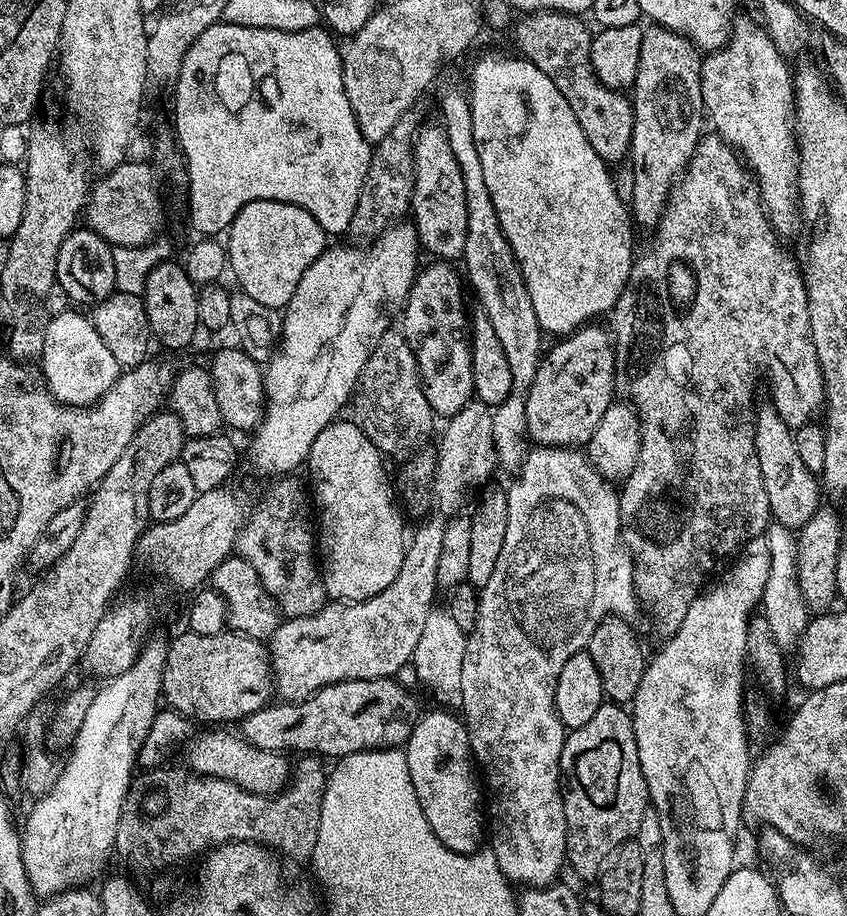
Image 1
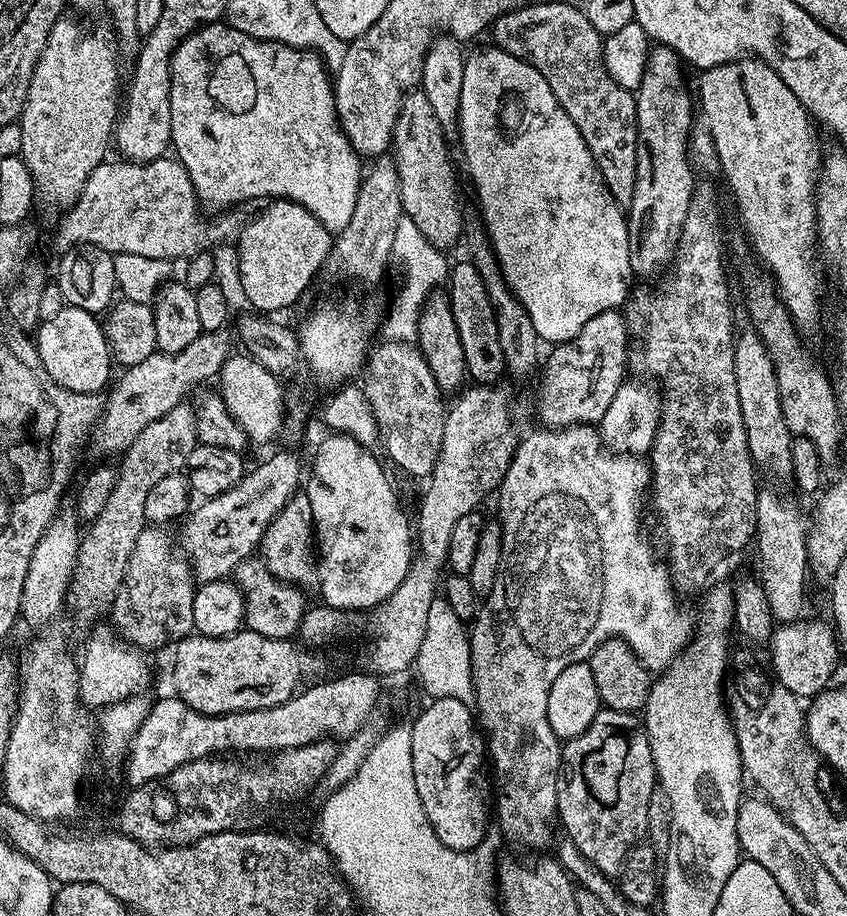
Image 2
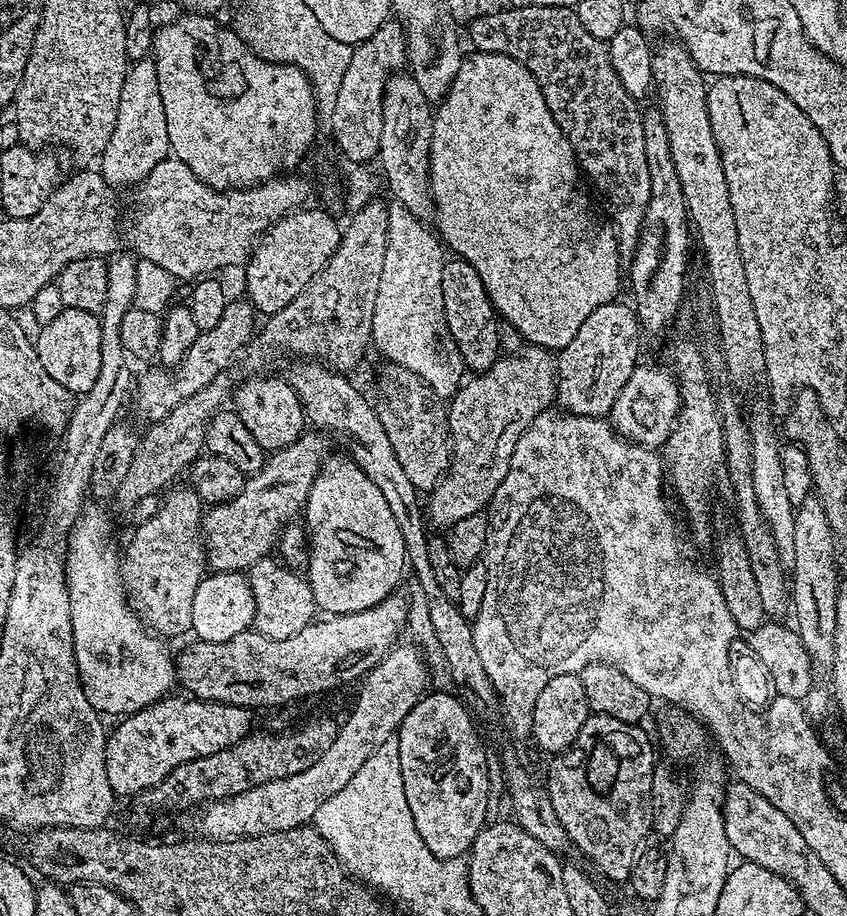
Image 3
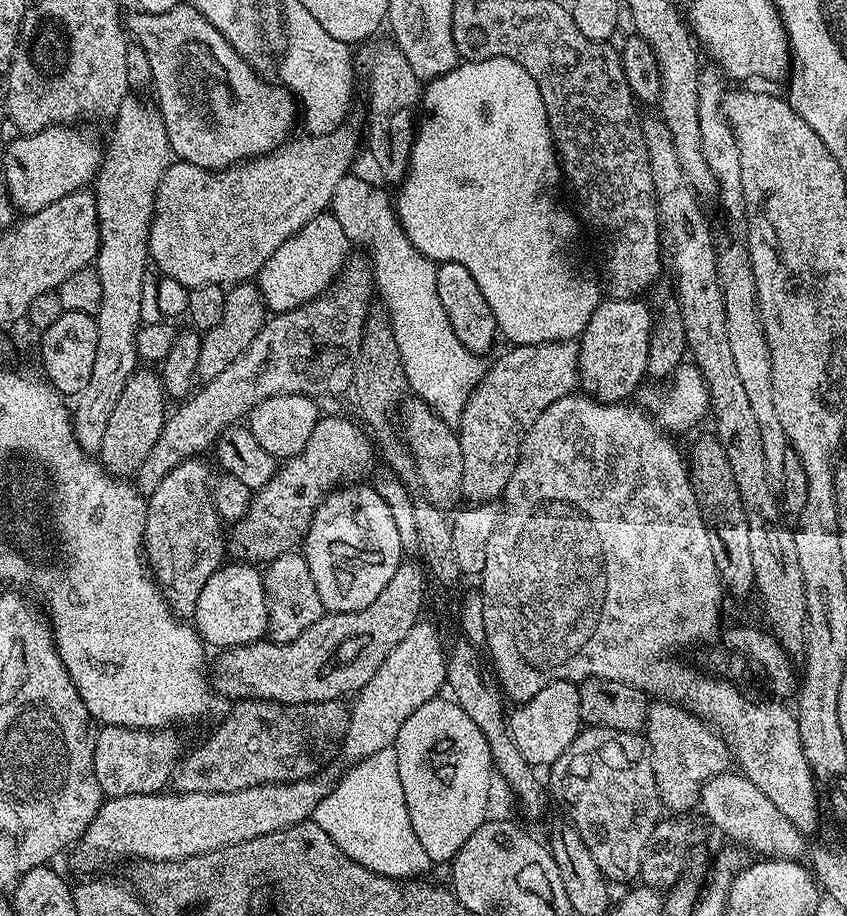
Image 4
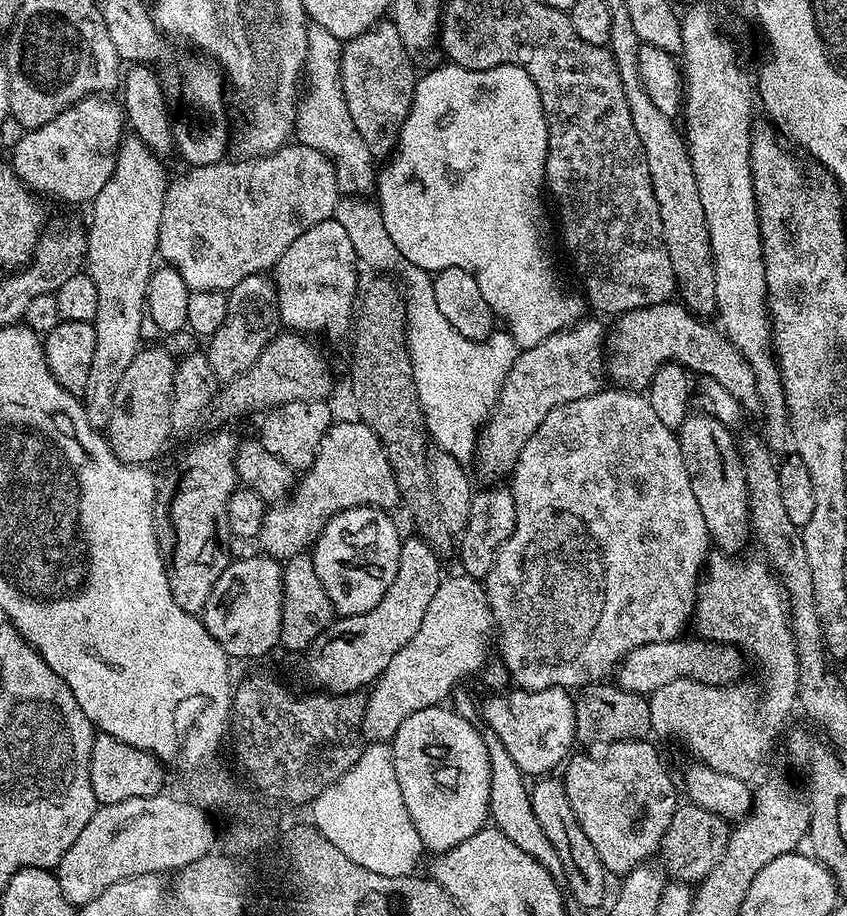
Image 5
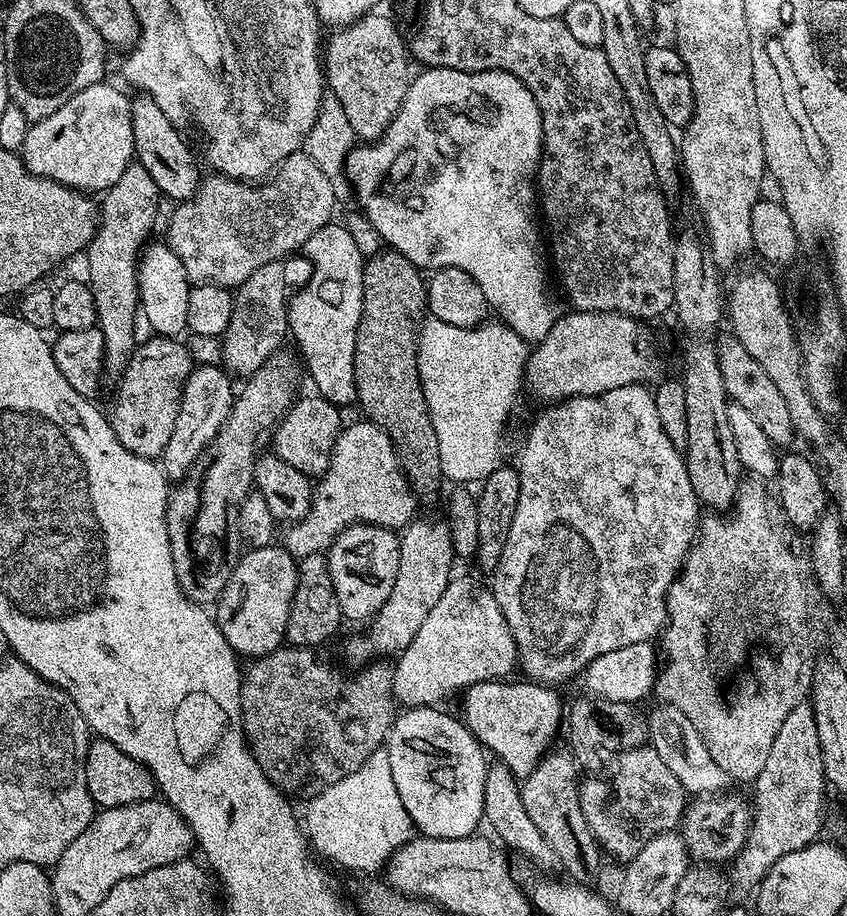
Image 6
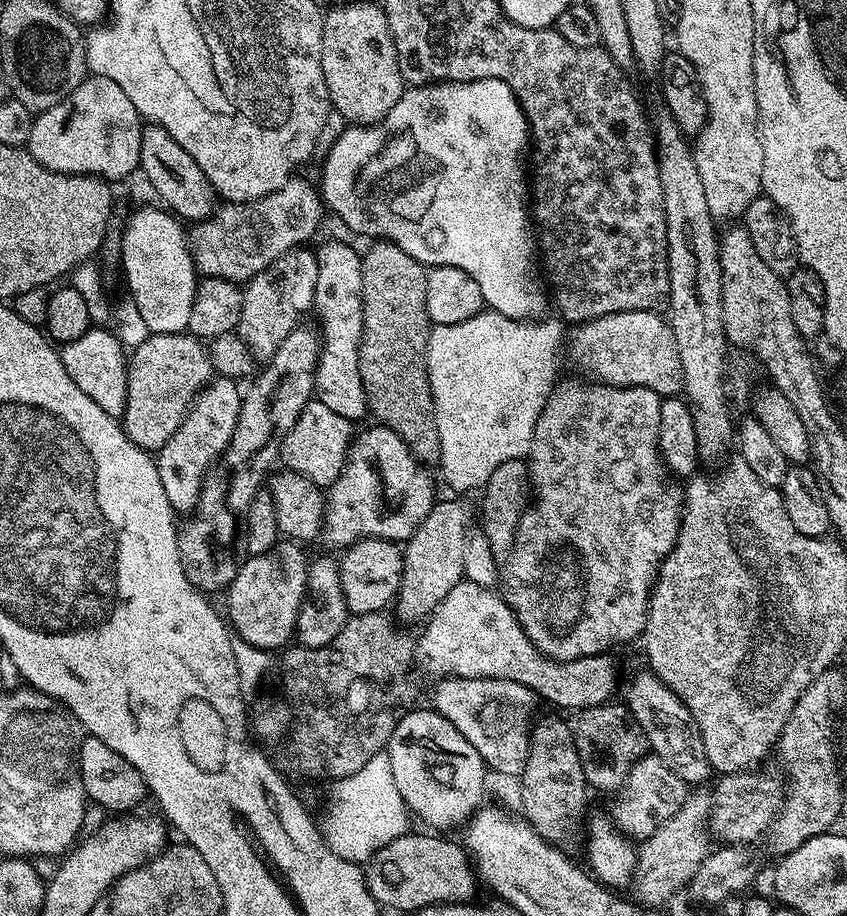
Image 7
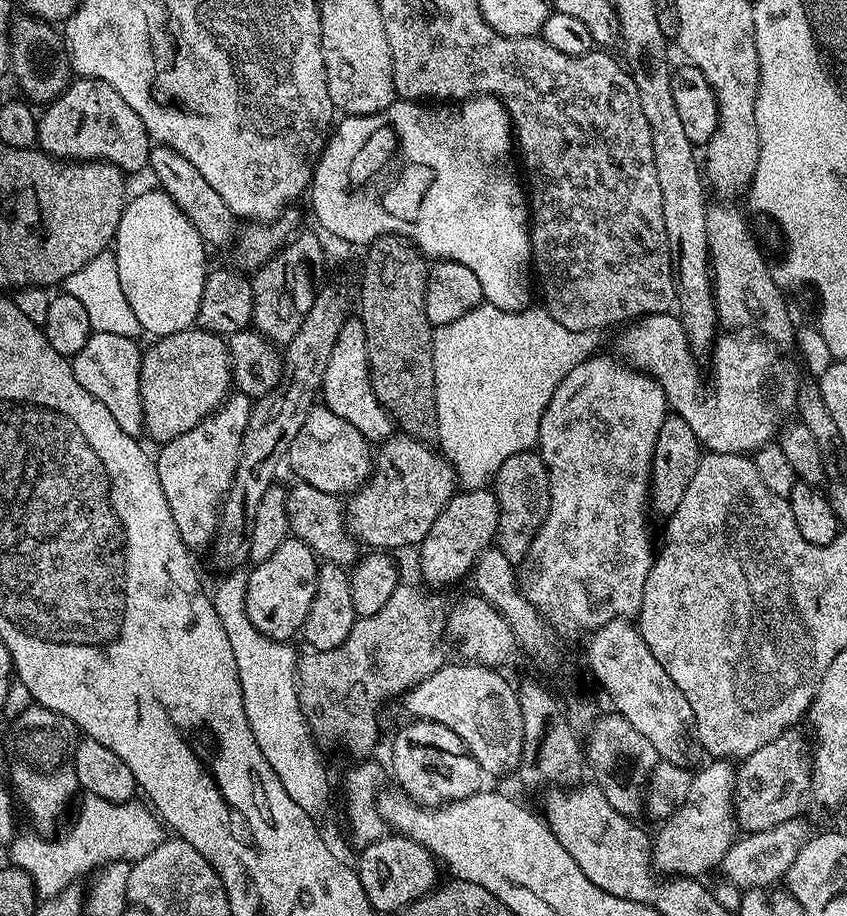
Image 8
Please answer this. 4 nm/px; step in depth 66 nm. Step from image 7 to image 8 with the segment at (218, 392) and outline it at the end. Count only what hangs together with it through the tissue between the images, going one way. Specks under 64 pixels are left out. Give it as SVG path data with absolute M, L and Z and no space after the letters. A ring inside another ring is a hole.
M233 391L224 400L224 403L211 412L206 418L202 418L198 422L198 426L194 426L190 430L186 430L186 434L182 434L178 438L174 438L168 444L163 445L159 449L160 453L155 453L154 459L156 461L156 469L158 470L158 482L162 482L162 494L166 494L166 506L170 506L170 514L174 514L174 526L178 526L178 534L182 538L182 542L189 550L197 550L196 548L207 549L211 545L216 535L216 525L220 519L220 505L224 502L224 497L228 494L228 487L232 484L232 479L236 473L236 467L240 461L240 451L242 450L242 438L246 434L246 426L250 422L250 414L252 413L252 406L254 400L239 391Z

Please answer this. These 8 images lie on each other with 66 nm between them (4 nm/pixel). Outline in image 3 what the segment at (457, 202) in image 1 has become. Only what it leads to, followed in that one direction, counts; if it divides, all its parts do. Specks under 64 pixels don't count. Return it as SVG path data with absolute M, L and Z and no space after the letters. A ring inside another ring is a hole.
M394 74L386 82L382 102L382 138L378 165L392 191L391 199L406 206L410 214L427 221L433 215L432 183L430 182L430 146L432 145L433 105L422 94L421 87L410 74Z

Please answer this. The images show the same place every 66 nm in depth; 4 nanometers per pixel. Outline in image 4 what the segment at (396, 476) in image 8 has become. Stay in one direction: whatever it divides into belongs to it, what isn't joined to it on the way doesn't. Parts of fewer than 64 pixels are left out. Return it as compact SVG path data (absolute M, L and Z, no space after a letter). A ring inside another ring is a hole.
M321 415L320 420L314 426L314 434L310 434L310 442L306 442L306 446L300 453L291 456L277 467L270 482L266 482L266 486L259 488L253 495L244 515L231 525L231 528L233 527L232 534L230 530L226 548L231 555L232 552L236 555L233 557L237 561L247 562L253 566L264 566L269 560L293 551L303 541L304 535L308 533L308 527L314 518L314 510L318 510L324 497L341 486L351 485L369 475L370 469L373 467L374 444L369 433L359 423L356 424L344 416Z

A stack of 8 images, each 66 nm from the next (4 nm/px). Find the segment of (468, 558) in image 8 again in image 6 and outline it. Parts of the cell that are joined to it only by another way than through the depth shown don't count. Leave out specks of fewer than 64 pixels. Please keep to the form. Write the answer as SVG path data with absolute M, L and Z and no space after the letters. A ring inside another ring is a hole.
M417 518L403 529L398 554L398 574L390 590L390 598L386 598L375 616L371 617L367 625L369 628L350 637L344 644L344 656L353 664L353 669L359 670L365 664L381 658L395 657L404 652L406 646L410 646L414 634L418 634L422 622L426 622L430 610L434 610L438 598L442 598L442 590L446 590L448 581L453 579L452 560L454 561L454 545L448 520Z

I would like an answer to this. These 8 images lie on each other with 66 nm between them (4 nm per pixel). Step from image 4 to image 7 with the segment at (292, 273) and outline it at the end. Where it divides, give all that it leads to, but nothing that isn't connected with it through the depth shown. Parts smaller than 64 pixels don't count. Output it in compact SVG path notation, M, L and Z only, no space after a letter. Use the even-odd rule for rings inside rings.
M328 240L321 248L315 249L318 262L318 286L312 299L314 313L320 319L318 335L322 341L320 364L316 368L315 399L322 402L334 414L342 414L342 418L359 422L363 416L369 415L366 402L366 390L362 386L362 374L358 374L358 350L362 343L362 326L364 325L364 303L362 302L362 256L348 244L340 240Z

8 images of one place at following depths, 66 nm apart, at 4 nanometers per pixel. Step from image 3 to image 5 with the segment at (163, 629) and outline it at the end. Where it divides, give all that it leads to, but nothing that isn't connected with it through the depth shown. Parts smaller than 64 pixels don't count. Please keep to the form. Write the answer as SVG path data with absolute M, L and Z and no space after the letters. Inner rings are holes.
M212 432L202 437L176 468L176 485L168 500L168 520L172 523L168 581L174 602L193 614L203 613L214 582L218 582L222 570L226 570L234 556L228 531L228 503L238 487L237 443L238 436L232 432Z

